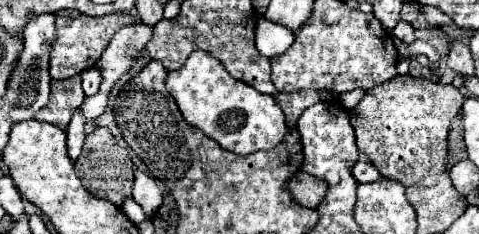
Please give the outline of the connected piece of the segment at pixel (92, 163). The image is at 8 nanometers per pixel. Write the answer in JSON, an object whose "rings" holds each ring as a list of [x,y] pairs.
{"rings":[[[96,128],[94,132],[86,134],[82,154],[74,162],[76,174],[82,180],[84,188],[94,194],[96,198],[106,198],[116,206],[122,206],[124,198],[132,194],[132,182],[134,182],[134,164],[130,160],[130,154],[126,148],[122,148],[108,128]]]}

